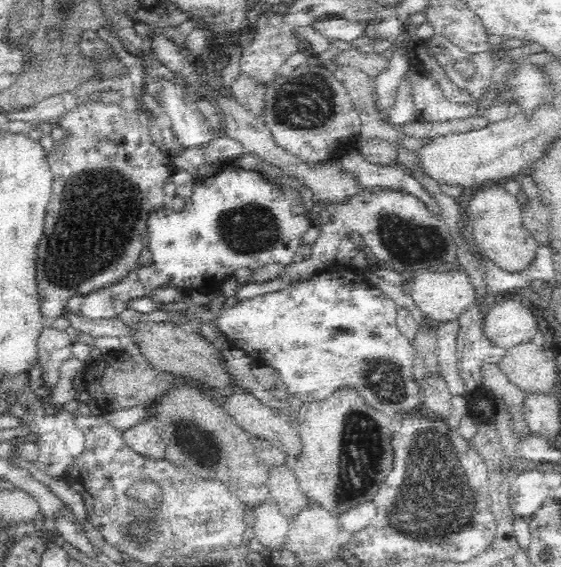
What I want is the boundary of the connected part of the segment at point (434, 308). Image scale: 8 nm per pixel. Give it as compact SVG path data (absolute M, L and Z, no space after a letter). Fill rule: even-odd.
M458 265L457 269L451 271L437 271L423 269L415 272L413 282L410 284L411 296L415 303L424 311L424 315L438 325L441 322L455 320L461 310L467 309L476 299L477 289L471 281L469 271Z

